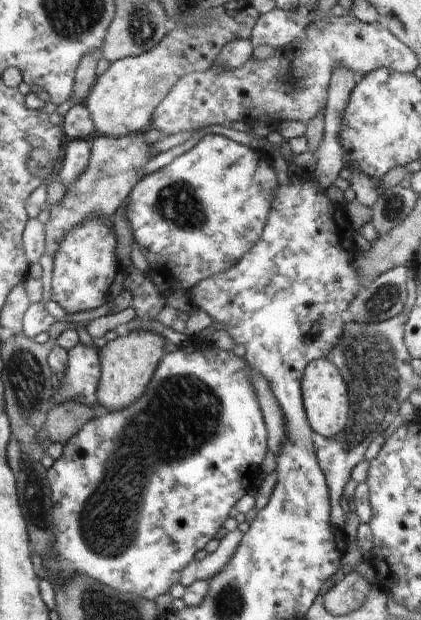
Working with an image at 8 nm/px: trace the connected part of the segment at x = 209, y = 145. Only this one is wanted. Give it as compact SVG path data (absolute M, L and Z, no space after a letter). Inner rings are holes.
M206 134L191 148L189 151L179 155L175 160L172 160L167 166L153 171L139 179L137 185L128 196L128 203L126 205L126 217L131 226L131 232L135 240L134 245L139 246L143 256L149 262L144 275L147 280L150 280L154 287L160 292L162 296L168 296L171 292L177 289L192 289L201 281L221 274L229 270L244 254L256 243L263 232L263 227L267 224L270 210L272 209L272 202L276 197L276 190L278 189L277 177L275 177L275 169L273 168L273 158L265 150L252 149L246 145L242 145L218 134Z

